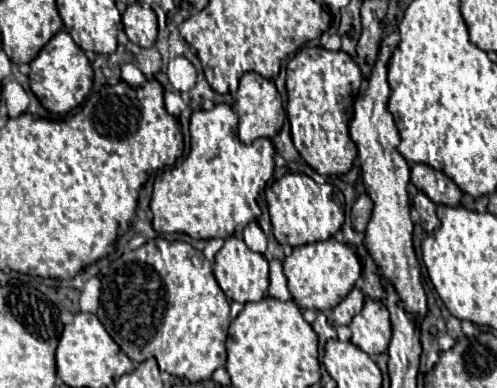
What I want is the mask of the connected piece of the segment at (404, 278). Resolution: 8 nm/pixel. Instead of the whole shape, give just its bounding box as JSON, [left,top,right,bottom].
[349,28,425,320]

